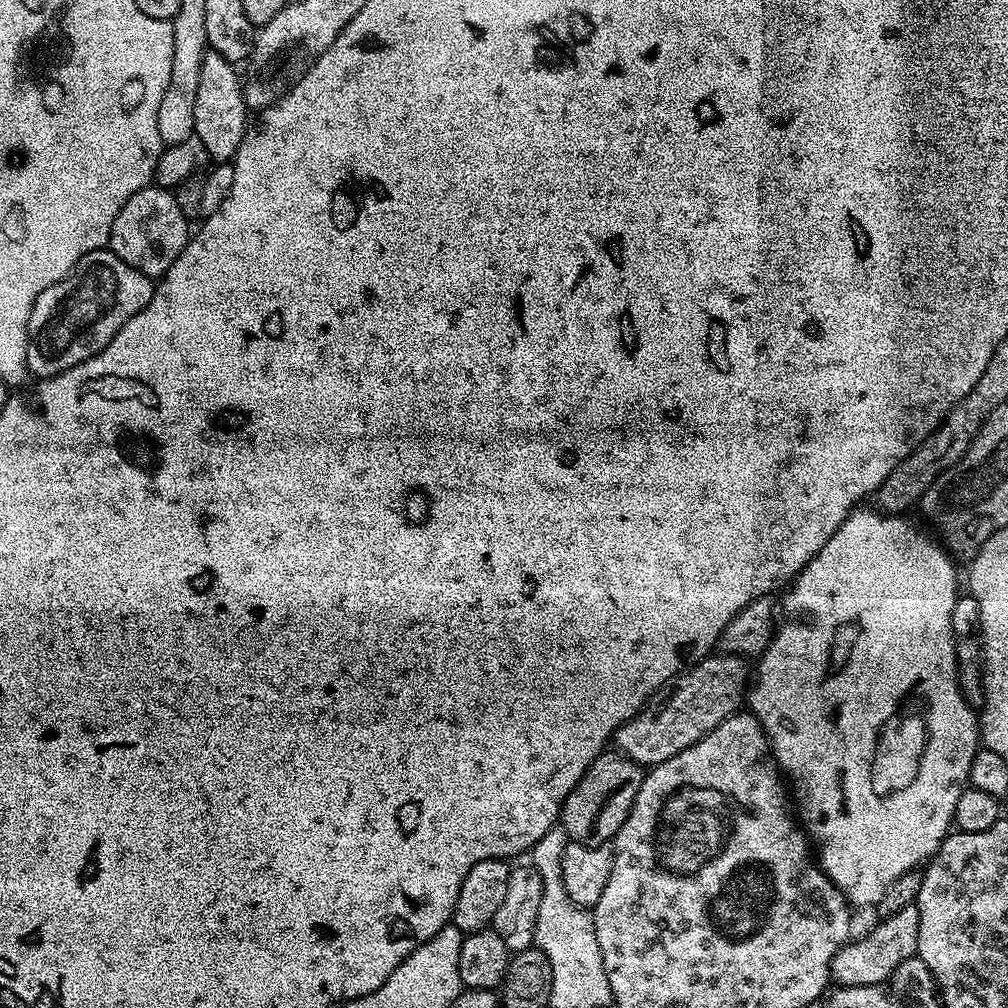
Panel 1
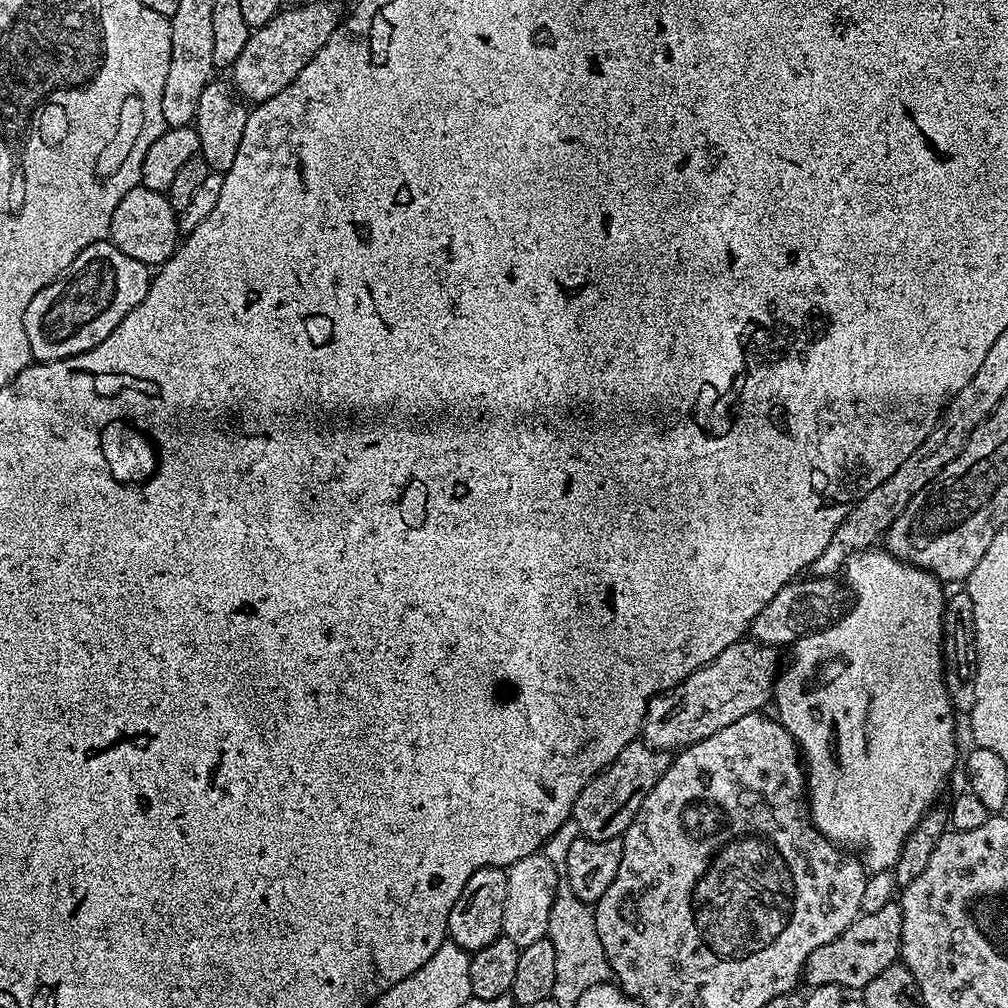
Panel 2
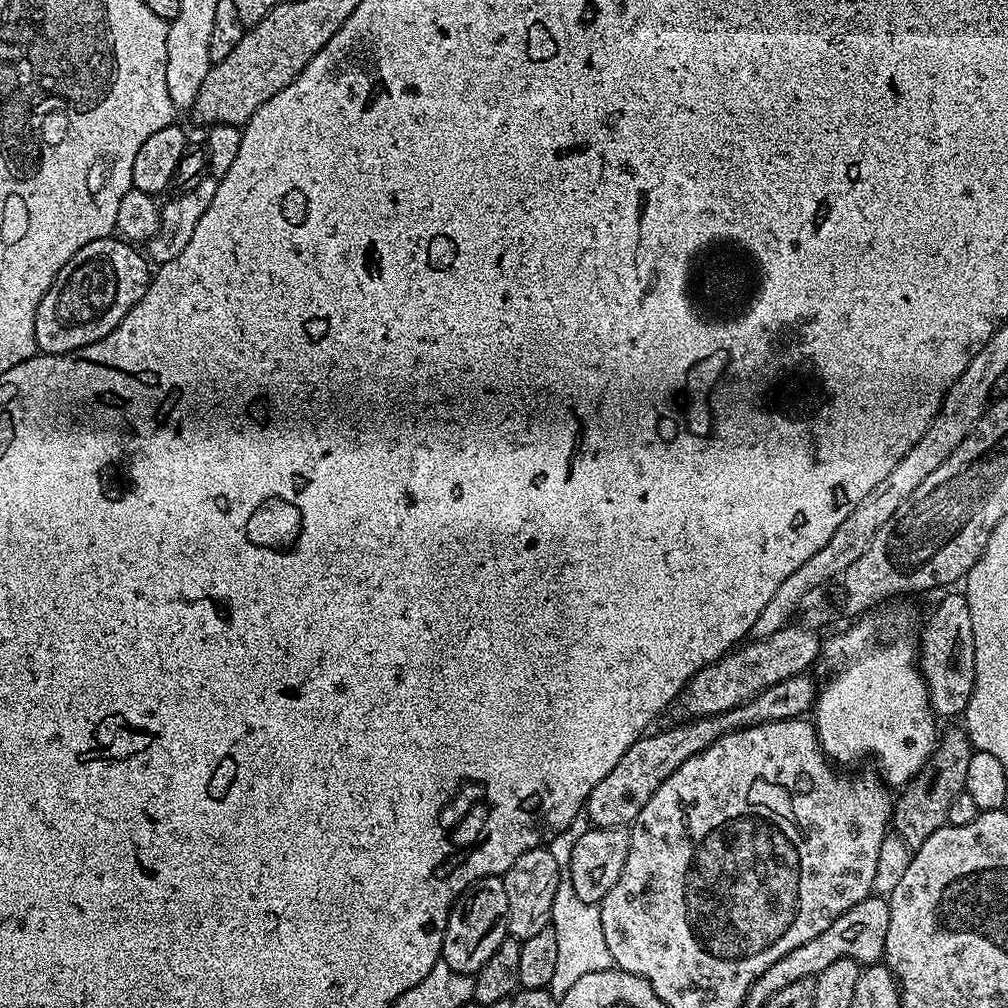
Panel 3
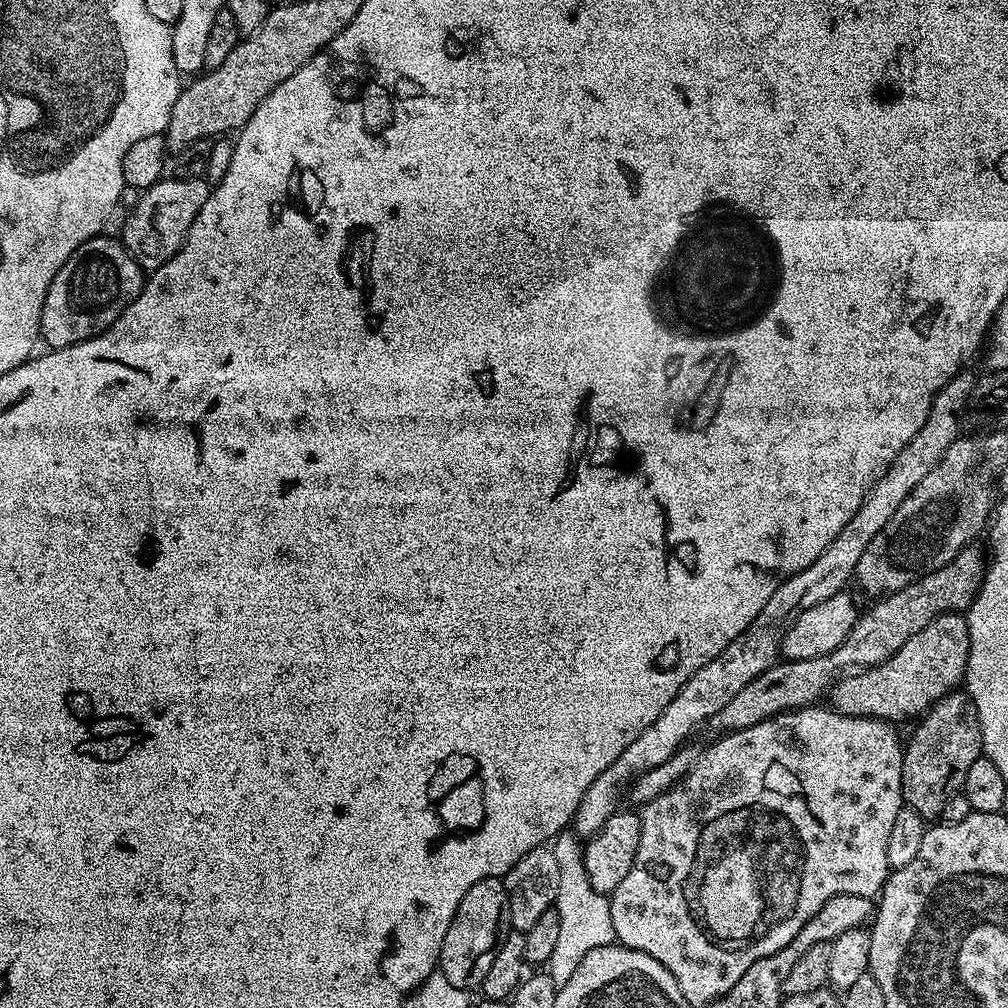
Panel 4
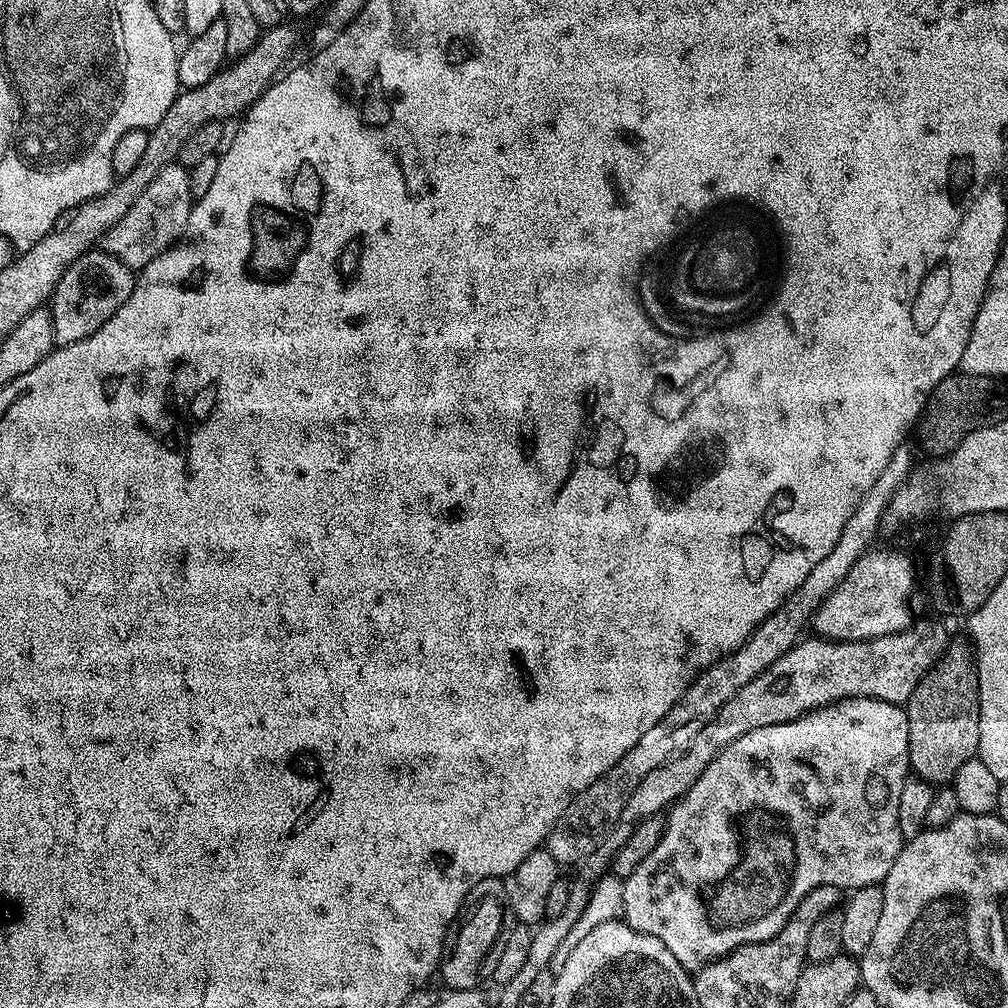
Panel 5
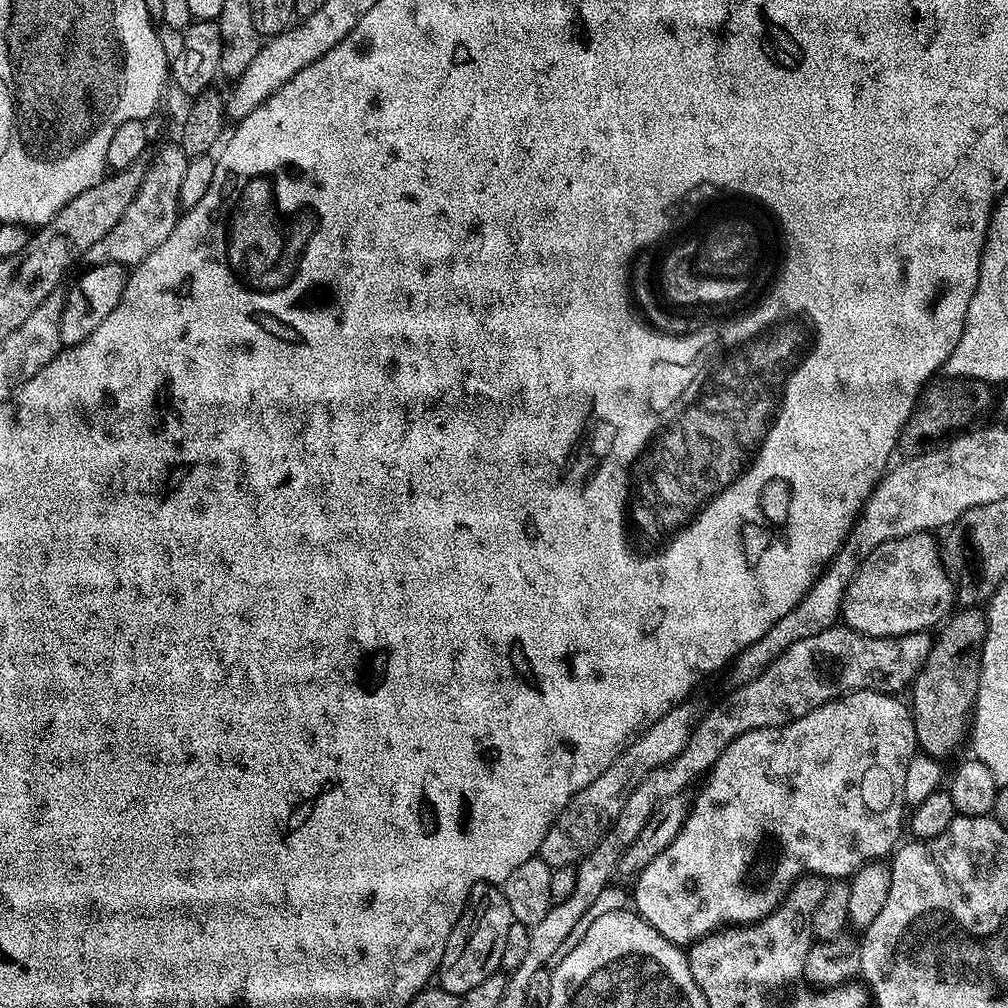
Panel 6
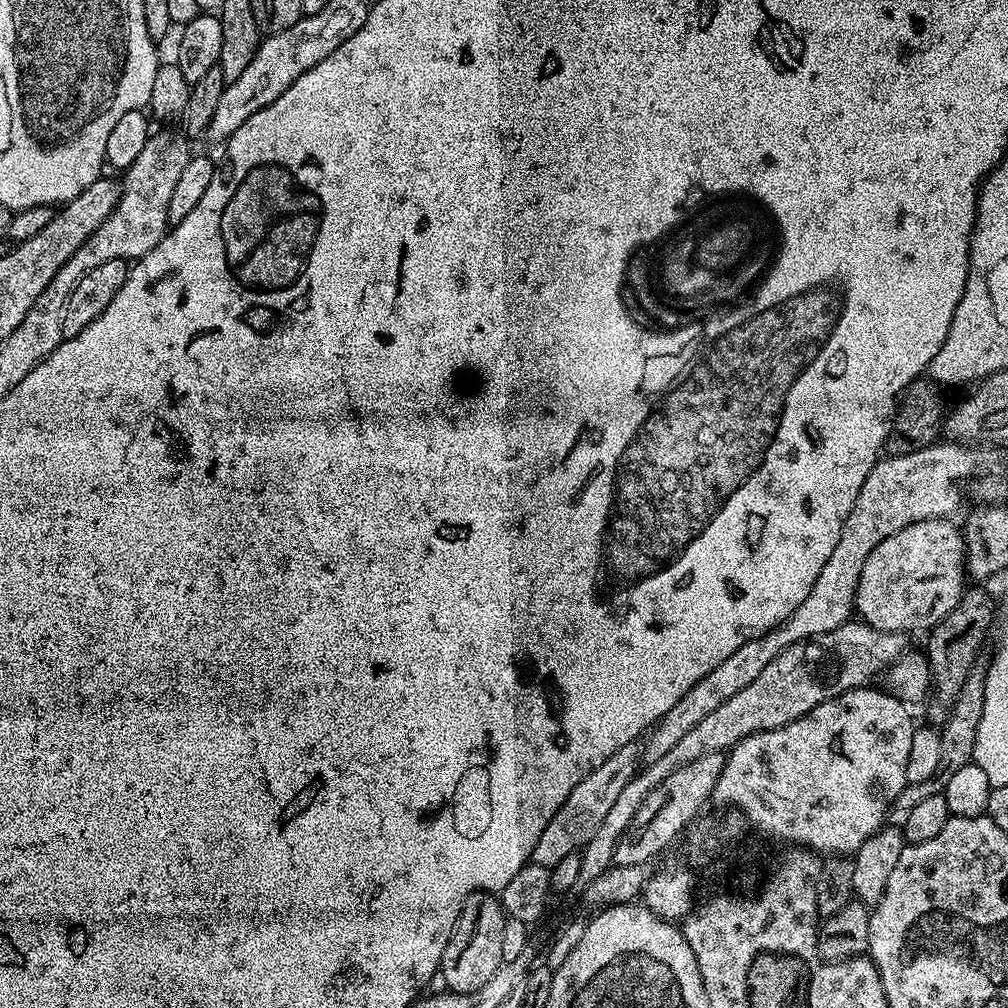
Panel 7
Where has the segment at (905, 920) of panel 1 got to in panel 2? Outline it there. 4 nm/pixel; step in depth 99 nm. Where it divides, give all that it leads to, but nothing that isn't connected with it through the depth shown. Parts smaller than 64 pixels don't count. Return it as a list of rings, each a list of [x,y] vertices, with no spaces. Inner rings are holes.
[[[893,902],[882,906],[877,912],[865,912],[856,917],[856,921],[834,942],[818,946],[810,958],[806,958],[802,973],[805,981],[809,980],[812,988],[836,984],[842,989],[863,990],[870,981],[878,978],[882,970],[897,963],[902,938],[902,910],[899,903]]]

